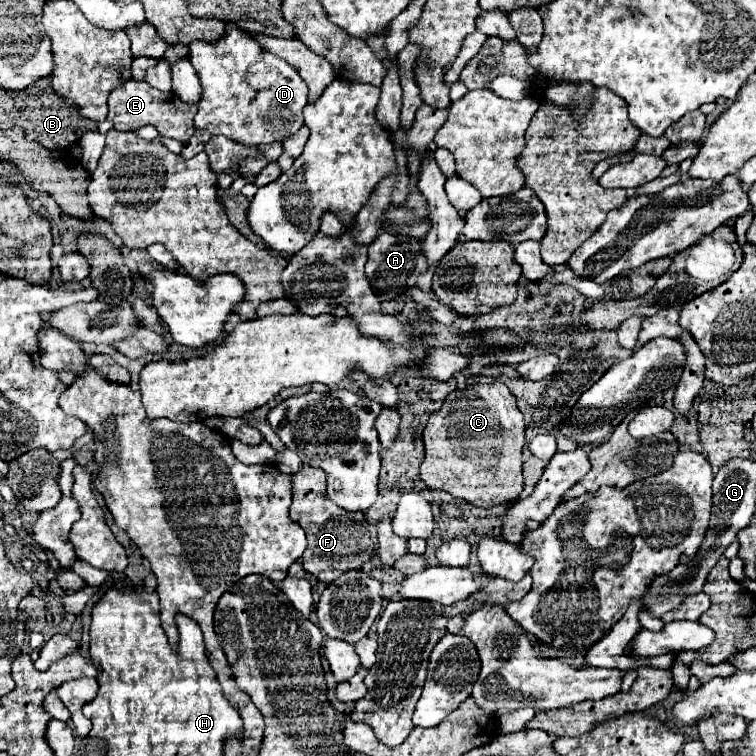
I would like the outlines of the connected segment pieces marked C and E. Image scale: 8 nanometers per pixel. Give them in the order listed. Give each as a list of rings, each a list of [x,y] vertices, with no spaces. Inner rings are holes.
[[[501,382],[495,384],[473,384],[465,390],[455,390],[443,402],[443,408],[433,412],[425,430],[425,460],[421,464],[421,480],[431,490],[445,490],[451,496],[465,500],[477,508],[493,508],[519,500],[523,492],[523,446],[525,446],[525,424],[523,414],[515,404],[515,396]]]
[[[129,80],[127,84],[115,88],[109,94],[109,116],[107,118],[113,122],[113,128],[121,132],[133,132],[133,130],[139,130],[141,126],[151,124],[161,134],[161,122],[169,122],[165,136],[185,142],[192,136],[193,120],[197,111],[197,104],[185,104],[173,92],[165,94],[165,92],[151,88],[145,82]]]

